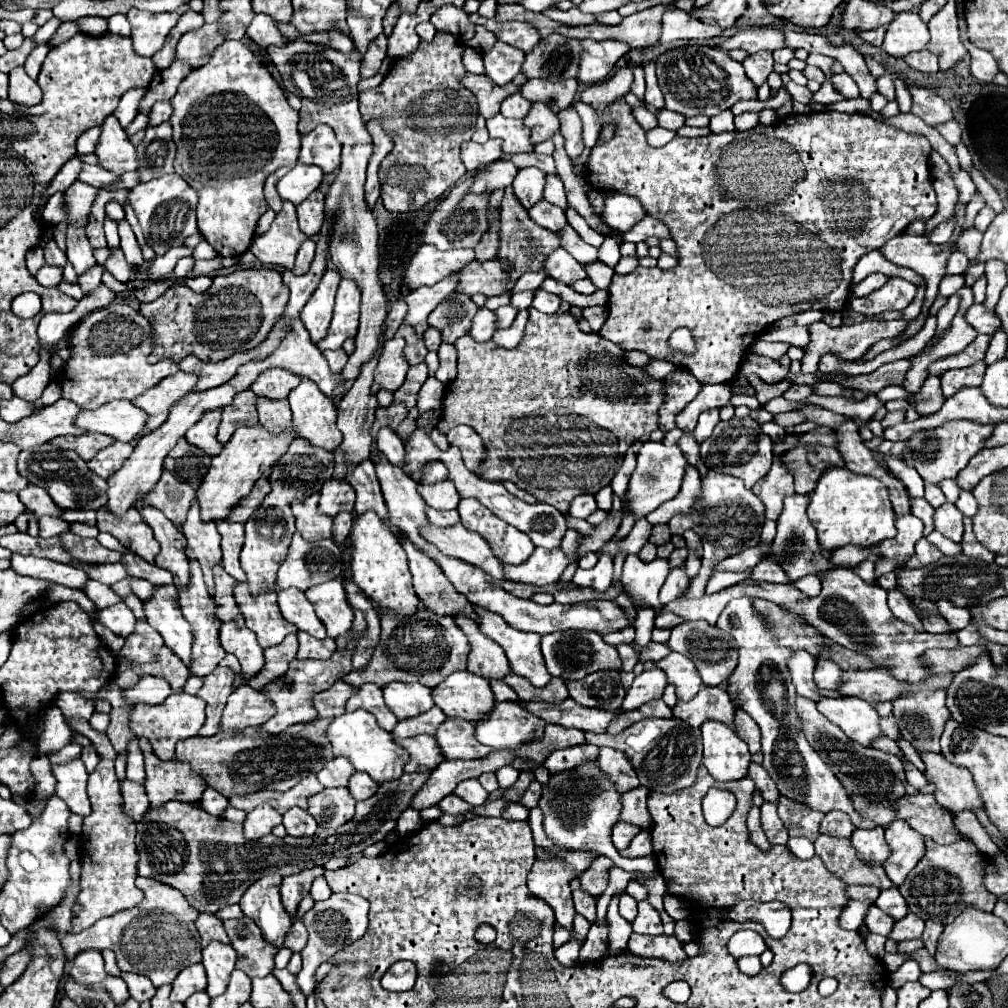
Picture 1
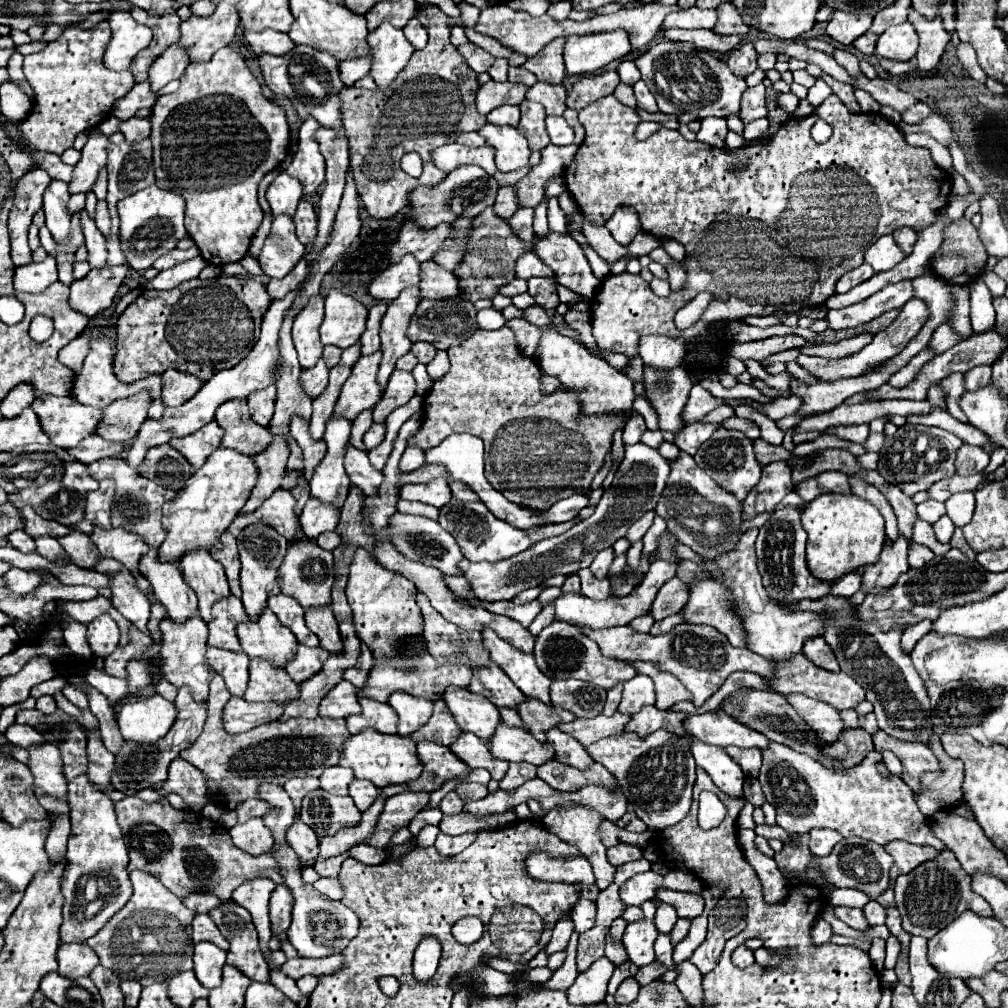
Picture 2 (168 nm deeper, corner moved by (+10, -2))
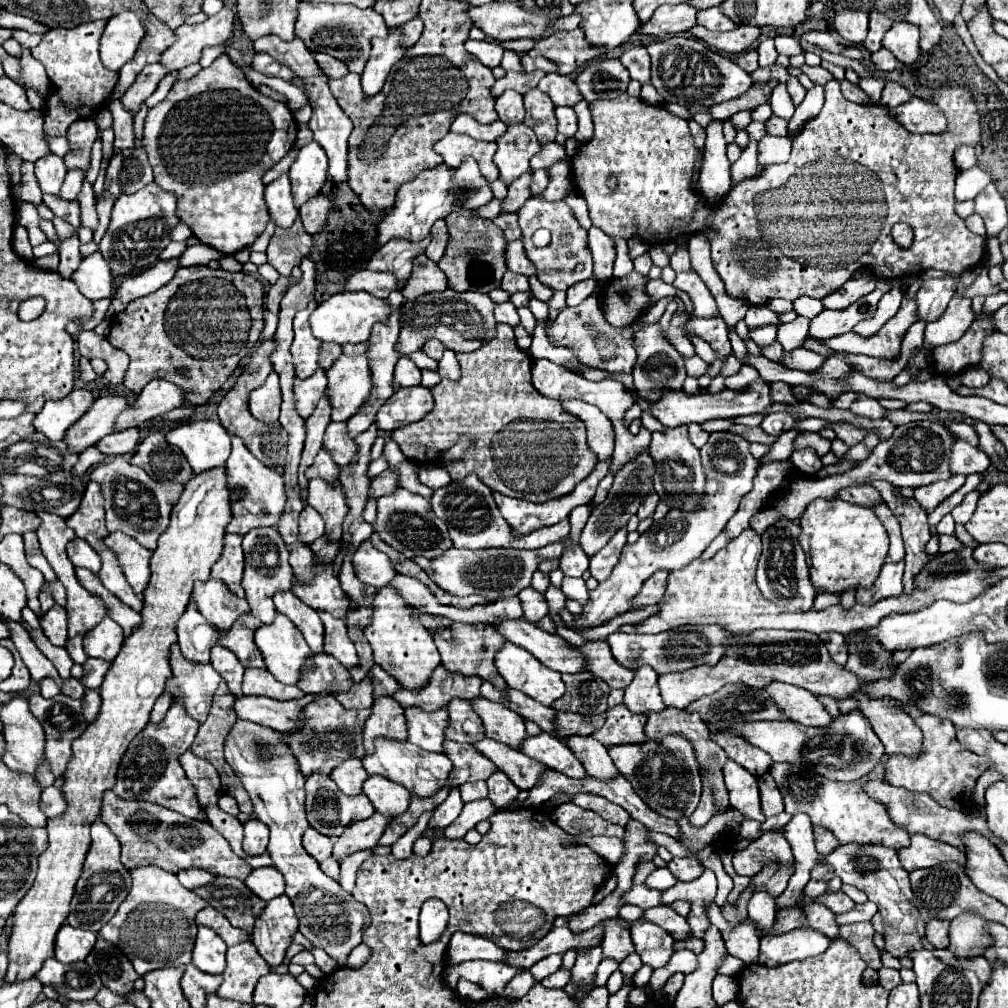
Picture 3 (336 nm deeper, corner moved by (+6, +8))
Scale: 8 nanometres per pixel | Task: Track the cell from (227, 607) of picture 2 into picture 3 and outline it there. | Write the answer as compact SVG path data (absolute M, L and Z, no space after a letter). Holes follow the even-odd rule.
M244 614L244 618L240 618L240 622L236 622L236 626L228 630L228 634L220 634L218 642L224 648L232 650L244 668L266 668L264 658L254 642L254 632L260 626L262 622L258 618L254 618L252 614Z

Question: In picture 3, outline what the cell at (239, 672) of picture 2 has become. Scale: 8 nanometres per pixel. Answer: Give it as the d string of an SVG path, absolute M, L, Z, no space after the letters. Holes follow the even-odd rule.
M214 646L212 648L212 658L210 658L214 670L226 680L230 692L240 698L242 696L242 676L244 668L240 666L238 658L224 646Z

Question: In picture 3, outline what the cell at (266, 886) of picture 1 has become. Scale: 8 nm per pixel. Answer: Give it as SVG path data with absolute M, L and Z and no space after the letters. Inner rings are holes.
M276 868L252 870L244 882L262 900L272 900L284 894L284 876Z

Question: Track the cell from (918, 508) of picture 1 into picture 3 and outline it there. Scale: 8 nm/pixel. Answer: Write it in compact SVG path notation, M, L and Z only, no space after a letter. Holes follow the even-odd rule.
M940 536L940 552L958 552L962 548L956 536Z

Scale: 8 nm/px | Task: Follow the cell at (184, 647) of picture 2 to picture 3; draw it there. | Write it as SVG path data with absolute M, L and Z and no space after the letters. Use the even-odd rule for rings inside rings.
M178 644L170 650L170 668L172 678L166 682L164 692L172 696L172 700L182 700L186 712L196 720L204 722L210 710L210 700L214 690L220 684L220 674L212 670L212 664L208 666L194 666L188 662L182 654Z

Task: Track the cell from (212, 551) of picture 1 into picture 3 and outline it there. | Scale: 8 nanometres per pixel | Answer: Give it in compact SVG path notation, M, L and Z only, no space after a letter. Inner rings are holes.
M214 578L208 582L196 582L192 598L200 614L220 632L228 632L242 614L250 612L246 600L236 598L224 584L214 582Z

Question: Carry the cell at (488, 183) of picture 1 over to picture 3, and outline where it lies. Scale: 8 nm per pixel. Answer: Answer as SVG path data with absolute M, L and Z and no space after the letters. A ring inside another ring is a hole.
M466 158L460 168L452 170L446 164L440 164L432 170L424 170L418 174L412 182L406 182L398 188L396 202L390 212L384 214L384 218L378 224L378 236L376 236L376 246L384 246L386 242L394 238L410 240L410 242L420 242L428 236L432 224L438 218L446 218L452 210L464 206L468 210L484 206L492 200L492 190L490 184L480 178L480 170L472 158Z

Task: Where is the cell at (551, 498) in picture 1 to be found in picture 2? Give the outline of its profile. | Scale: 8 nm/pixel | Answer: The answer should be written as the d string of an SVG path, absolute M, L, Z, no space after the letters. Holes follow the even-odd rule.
M502 326L502 328L492 330L492 332L476 330L476 332L474 332L468 340L464 340L462 344L448 348L448 356L450 356L450 370L444 374L444 378L442 378L442 380L436 380L436 382L434 382L434 386L432 386L432 390L426 394L426 398L424 398L424 420L422 420L422 426L420 426L420 430L418 430L418 432L416 432L416 434L408 440L408 444L416 444L416 446L420 446L420 448L428 450L428 448L438 446L444 438L454 433L468 432L468 434L474 434L474 436L482 438L482 440L484 440L484 454L486 454L486 478L488 478L488 482L490 482L490 484L492 484L498 492L502 492L502 494L504 494L510 502L516 502L516 504L520 504L520 506L528 506L528 508L536 508L536 510L546 510L546 508L550 508L554 502L562 500L562 498L532 498L532 496L536 494L536 492L534 492L534 488L538 488L538 490L546 490L546 492L552 492L552 490L564 490L564 488L588 488L588 486L590 486L590 482L594 480L596 472L604 466L604 460L606 460L606 456L608 456L608 452L610 452L612 438L614 438L616 430L624 430L626 422L632 418L632 414L620 414L620 412L584 414L584 410L582 410L582 402L578 400L578 392L576 392L576 390L572 390L572 388L566 388L566 386L560 386L560 388L558 388L556 392L552 392L552 394L544 394L544 392L542 392L542 368L538 366L538 362L536 362L534 358L528 358L528 356L520 350L520 346L516 344L516 336L514 336L514 332L512 332L508 326ZM528 418L558 422L558 424L562 424L562 428L566 428L566 430L580 432L580 434L582 434L582 438L584 438L584 440L586 440L586 444L588 444L588 450L572 450L572 448L564 448L564 446L568 446L568 444L564 444L564 442L566 442L566 436L564 436L562 440L542 442L542 446L518 448L518 424L516 424L516 422L520 422L520 420L528 420ZM528 460L548 460L548 462L544 462L544 464L528 464Z

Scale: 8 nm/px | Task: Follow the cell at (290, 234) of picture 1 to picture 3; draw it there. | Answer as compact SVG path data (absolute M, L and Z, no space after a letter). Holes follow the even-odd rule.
M296 218L294 226L288 230L276 228L270 246L266 250L268 264L272 264L282 276L290 276L294 266L300 266L312 250L312 236L304 230L302 220Z

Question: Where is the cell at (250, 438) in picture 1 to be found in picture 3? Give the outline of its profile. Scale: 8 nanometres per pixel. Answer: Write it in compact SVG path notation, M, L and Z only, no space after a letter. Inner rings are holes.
M224 466L192 476L184 486L180 502L172 510L168 530L152 552L152 578L144 590L144 608L140 612L142 622L128 638L124 638L120 654L104 676L98 690L102 706L96 720L72 742L72 758L64 772L64 786L60 788L68 808L64 814L48 818L48 848L38 858L36 882L20 900L12 916L6 982L32 978L42 962L54 956L54 938L70 912L70 900L82 874L84 858L90 850L90 826L100 816L102 794L112 790L124 752L134 736L144 730L156 698L164 692L164 684L170 676L170 646L176 642L176 622L190 602L194 582L206 582L210 578L210 568L222 554L224 530L230 518L230 490L224 482Z

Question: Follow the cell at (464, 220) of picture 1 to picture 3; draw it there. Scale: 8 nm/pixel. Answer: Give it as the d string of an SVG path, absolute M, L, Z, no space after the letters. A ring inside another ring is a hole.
M430 236L422 242L404 242L404 240L392 240L384 244L368 262L368 270L374 272L390 272L396 276L398 282L406 282L410 278L412 260L418 254L424 254L426 246L430 242Z

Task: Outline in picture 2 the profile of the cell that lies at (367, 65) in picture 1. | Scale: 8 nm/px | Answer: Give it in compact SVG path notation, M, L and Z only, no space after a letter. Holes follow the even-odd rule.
M372 52L356 60L344 60L340 64L340 78L344 80L346 86L354 86L360 78L364 78L370 72L370 66L372 66Z

